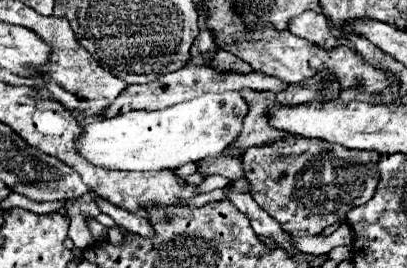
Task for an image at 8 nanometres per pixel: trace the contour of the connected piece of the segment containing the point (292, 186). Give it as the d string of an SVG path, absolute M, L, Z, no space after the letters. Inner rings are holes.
M287 136L285 140L277 140L273 144L265 144L259 148L249 148L243 154L243 166L245 166L245 178L251 182L253 200L269 214L273 216L281 228L295 238L319 234L323 228L345 222L345 214L371 200L375 194L379 172L375 168L379 160L379 152L359 152L351 148L341 148L341 144L327 144L325 140L307 140L301 136Z

